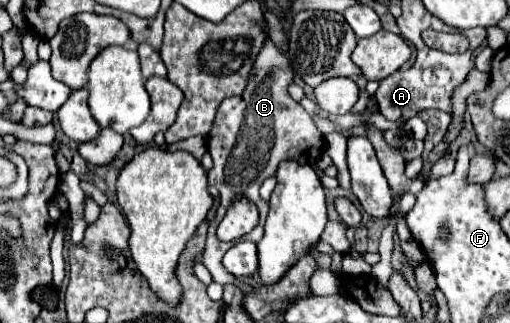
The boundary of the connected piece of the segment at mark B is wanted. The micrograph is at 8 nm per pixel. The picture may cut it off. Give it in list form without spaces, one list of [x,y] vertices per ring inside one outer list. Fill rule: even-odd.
[[[267,39],[265,47],[261,49],[261,53],[255,61],[255,67],[251,71],[245,91],[239,97],[223,99],[223,103],[219,105],[213,129],[207,137],[207,151],[213,157],[213,169],[207,173],[207,177],[209,177],[209,185],[217,187],[221,205],[217,207],[217,217],[209,225],[207,245],[203,251],[203,265],[211,271],[215,283],[221,283],[221,285],[231,283],[245,295],[250,293],[253,288],[238,280],[237,277],[229,275],[225,271],[225,267],[221,265],[221,259],[223,259],[227,247],[231,247],[231,243],[221,243],[215,235],[215,229],[217,229],[219,221],[223,219],[227,205],[231,203],[233,197],[241,197],[241,195],[247,195],[251,201],[257,203],[259,213],[261,213],[259,225],[247,235],[249,241],[257,243],[263,237],[263,225],[265,225],[265,217],[269,211],[269,203],[265,203],[259,197],[261,183],[267,177],[275,175],[281,161],[293,159],[297,163],[311,163],[311,151],[313,151],[313,163],[315,163],[317,155],[321,155],[321,151],[323,151],[321,131],[315,127],[311,115],[297,101],[293,101],[287,91],[287,87],[291,83],[293,83],[293,71],[291,71],[287,55],[281,53],[279,49],[275,49],[273,41]]]

